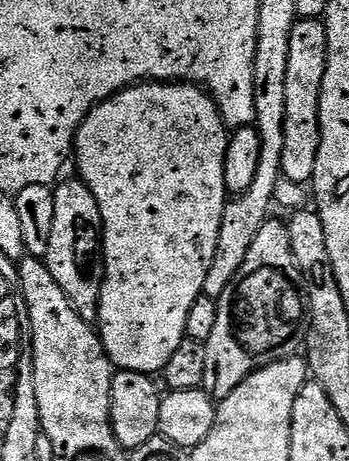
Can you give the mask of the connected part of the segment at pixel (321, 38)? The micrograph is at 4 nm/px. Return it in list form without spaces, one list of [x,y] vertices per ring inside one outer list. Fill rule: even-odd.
[[[298,19],[291,30],[291,50],[287,53],[286,101],[287,114],[283,122],[283,158],[281,159],[282,177],[296,184],[308,185],[315,174],[315,158],[319,158],[321,141],[321,91],[323,74],[327,70],[327,30],[320,19]]]

